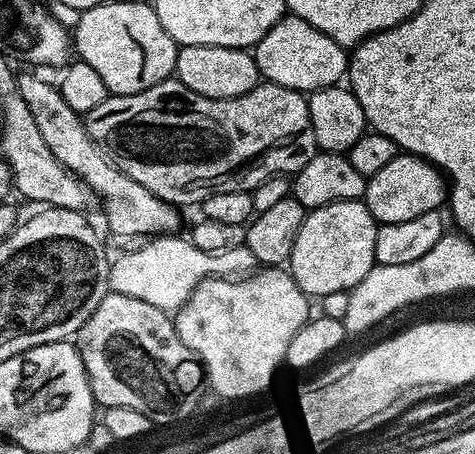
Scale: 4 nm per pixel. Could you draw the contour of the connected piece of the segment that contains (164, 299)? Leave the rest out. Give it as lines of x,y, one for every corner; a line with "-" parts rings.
154,237
143,247
116,258
110,264
110,291
116,295
136,297
156,305
167,313
177,312
188,301
192,289
211,277
246,277
255,270
252,253
244,245
230,247
223,255
209,255
194,243
179,237

